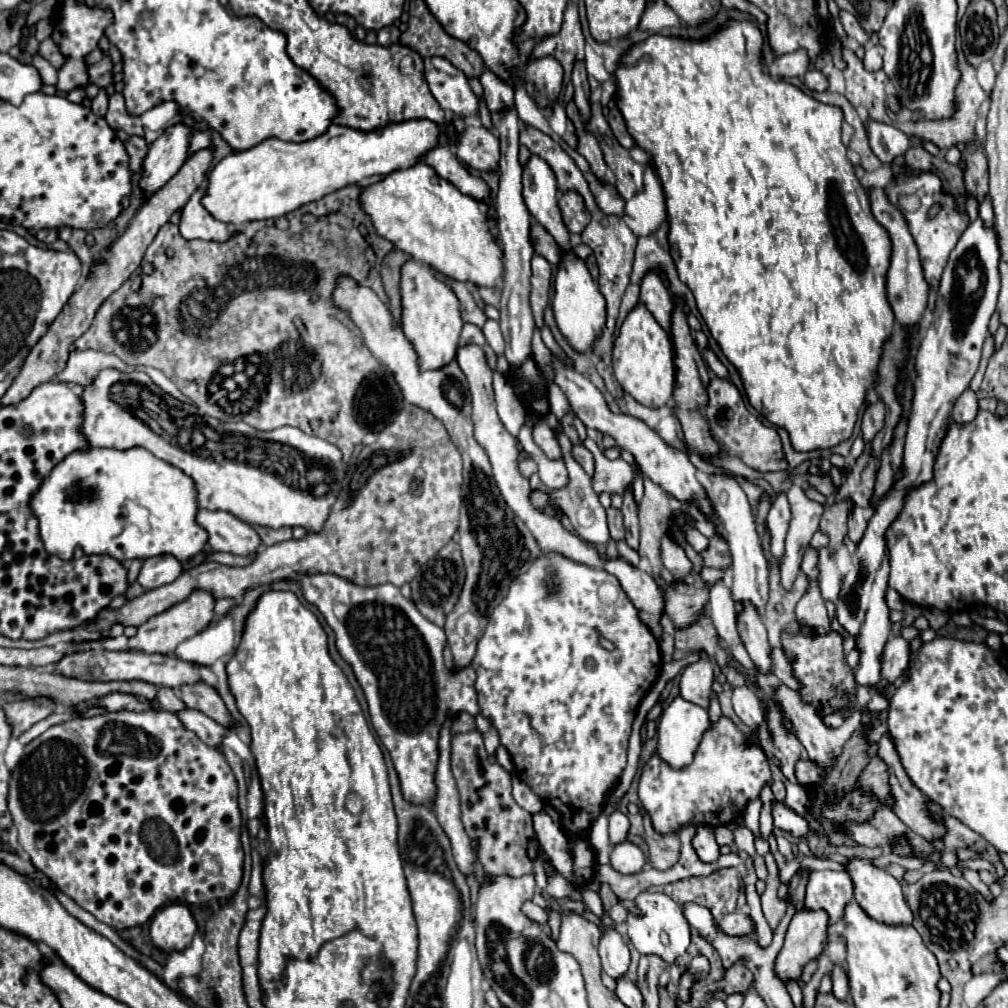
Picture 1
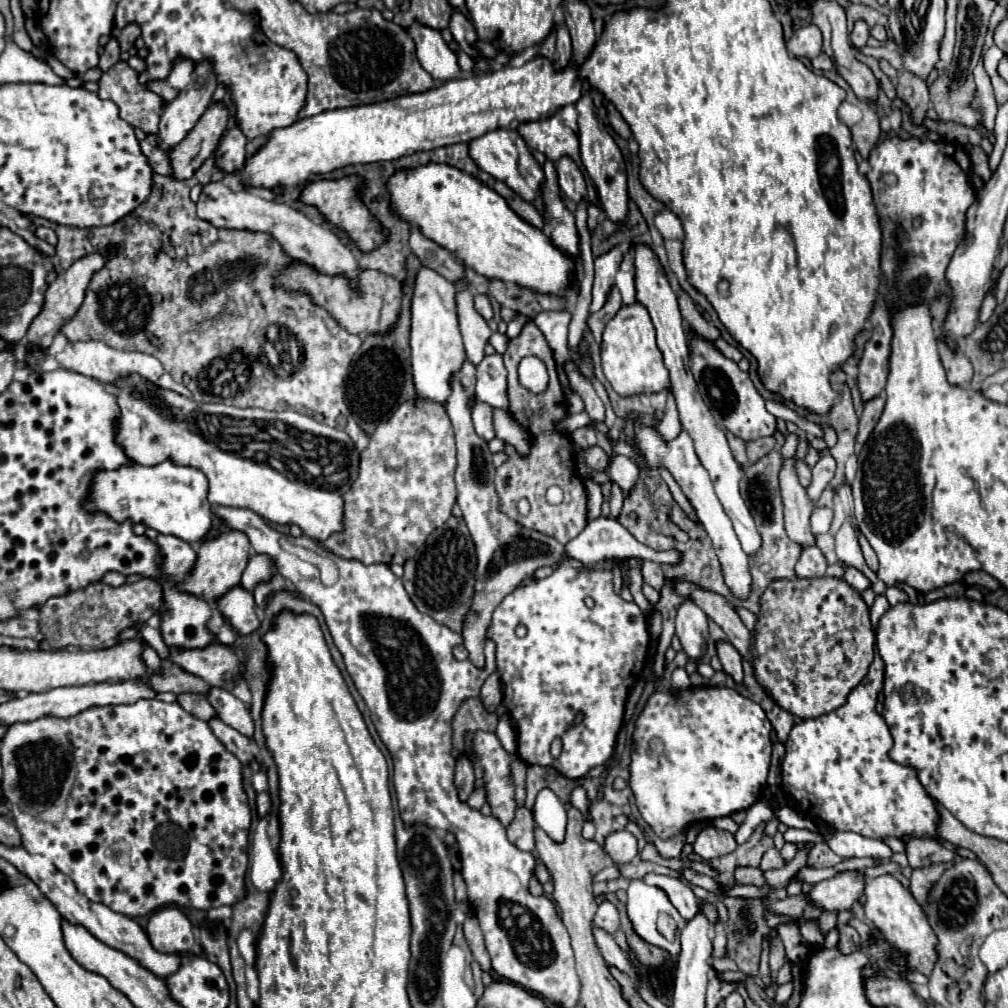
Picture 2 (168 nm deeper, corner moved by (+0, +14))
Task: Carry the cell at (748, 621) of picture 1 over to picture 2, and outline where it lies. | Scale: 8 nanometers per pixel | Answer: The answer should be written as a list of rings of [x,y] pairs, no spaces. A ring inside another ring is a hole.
[[[634,424],[634,444],[636,448],[644,454],[646,462],[650,464],[650,468],[668,468],[670,474],[674,476],[674,480],[678,482],[678,486],[682,488],[684,496],[690,500],[690,504],[694,506],[700,522],[704,524],[704,530],[708,532],[712,544],[714,544],[714,550],[718,554],[718,560],[722,564],[722,574],[724,574],[724,582],[726,586],[730,588],[732,596],[736,600],[748,600],[750,598],[750,588],[752,588],[752,576],[750,576],[750,566],[748,566],[748,556],[746,552],[742,550],[736,534],[734,534],[734,528],[730,524],[730,518],[726,516],[716,492],[714,492],[714,486],[710,484],[710,476],[706,476],[706,470],[702,468],[696,452],[694,452],[694,444],[688,436],[688,432],[680,432],[678,438],[670,440],[670,442],[664,442],[658,428],[654,426],[644,426],[644,424]]]

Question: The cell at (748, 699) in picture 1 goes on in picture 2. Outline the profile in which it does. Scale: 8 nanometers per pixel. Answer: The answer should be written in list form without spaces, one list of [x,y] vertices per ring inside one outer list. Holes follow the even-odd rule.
[[[720,642],[718,644],[718,658],[724,666],[724,672],[730,674],[734,678],[734,682],[738,682],[742,686],[744,672],[742,672],[742,656],[738,654],[738,650],[728,642]]]

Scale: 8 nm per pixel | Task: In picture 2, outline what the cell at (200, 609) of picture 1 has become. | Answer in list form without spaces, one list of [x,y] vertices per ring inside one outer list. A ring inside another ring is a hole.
[[[236,530],[224,532],[216,540],[204,542],[198,550],[198,560],[194,562],[194,572],[190,572],[190,576],[184,576],[176,584],[178,590],[194,594],[194,596],[206,600],[208,604],[214,604],[214,600],[218,600],[218,596],[224,596],[230,588],[234,588],[234,584],[240,582],[240,576],[248,564],[248,550],[250,550],[250,542],[248,542],[246,534],[236,532]]]

